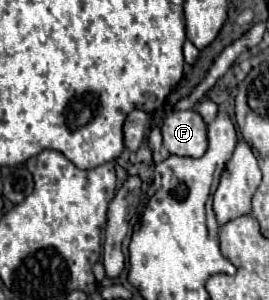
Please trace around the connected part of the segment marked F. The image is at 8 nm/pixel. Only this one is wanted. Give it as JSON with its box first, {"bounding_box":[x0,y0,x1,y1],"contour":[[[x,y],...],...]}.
{"bounding_box":[163,112,207,158],"contour":[[[171,112],[163,122],[163,146],[169,154],[201,158],[207,150],[207,126],[199,112]]]}

